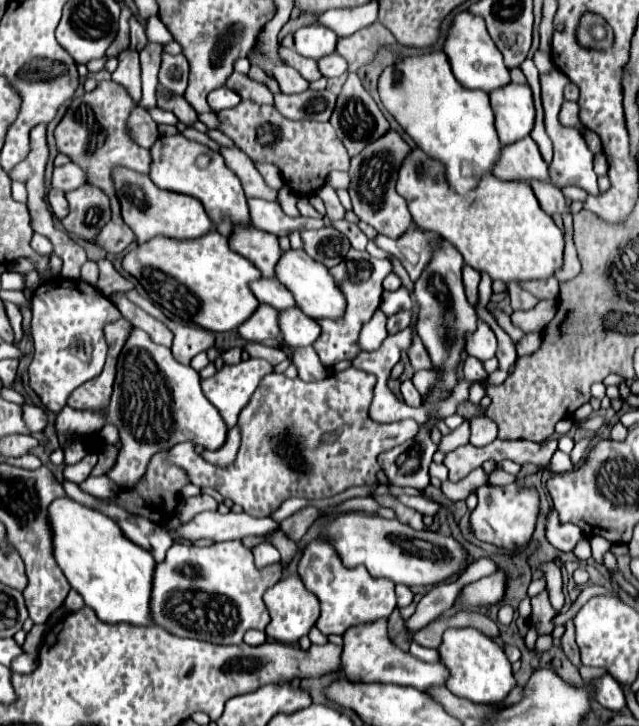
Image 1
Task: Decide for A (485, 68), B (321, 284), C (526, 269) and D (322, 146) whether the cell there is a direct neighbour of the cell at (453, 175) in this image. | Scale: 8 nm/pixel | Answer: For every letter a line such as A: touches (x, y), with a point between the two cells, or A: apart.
A: touches (457, 79)
B: apart
C: touches (445, 177)
D: apart

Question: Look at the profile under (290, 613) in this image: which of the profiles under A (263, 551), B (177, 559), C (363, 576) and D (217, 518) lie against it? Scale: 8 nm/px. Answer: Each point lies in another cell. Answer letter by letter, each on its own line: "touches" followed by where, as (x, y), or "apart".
A: apart
B: touches (265, 603)
C: touches (313, 594)
D: apart

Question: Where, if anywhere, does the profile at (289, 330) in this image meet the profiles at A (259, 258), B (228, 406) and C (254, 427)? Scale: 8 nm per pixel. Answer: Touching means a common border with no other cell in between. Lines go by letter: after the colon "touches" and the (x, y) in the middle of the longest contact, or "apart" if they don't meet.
A: apart
B: apart
C: apart

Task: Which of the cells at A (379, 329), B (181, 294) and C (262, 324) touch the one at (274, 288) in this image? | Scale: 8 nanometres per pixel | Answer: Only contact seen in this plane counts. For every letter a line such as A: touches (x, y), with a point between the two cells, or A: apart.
A: apart
B: touches (253, 291)
C: touches (270, 306)

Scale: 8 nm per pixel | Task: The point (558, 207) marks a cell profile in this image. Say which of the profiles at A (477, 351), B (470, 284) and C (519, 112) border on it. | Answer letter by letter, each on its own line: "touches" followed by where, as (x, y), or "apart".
A: apart
B: apart
C: apart

